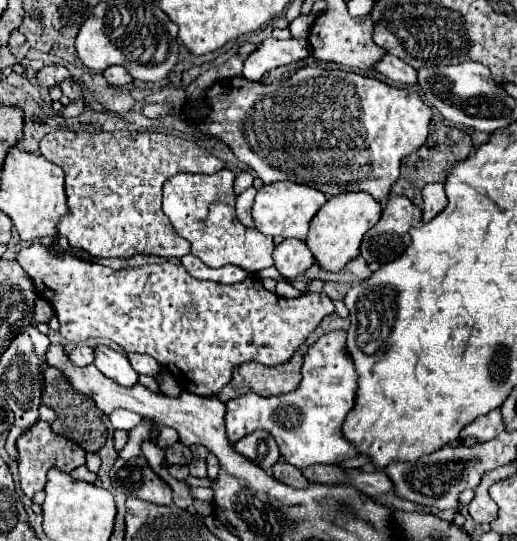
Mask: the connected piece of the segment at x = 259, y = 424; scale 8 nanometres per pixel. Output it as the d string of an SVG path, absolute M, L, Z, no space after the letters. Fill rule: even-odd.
M346 331L324 333L308 347L302 363L302 381L298 389L284 395L260 397L240 395L226 403L226 429L230 441L238 441L254 429L266 429L278 441L280 453L298 469L314 463L340 463L358 457L358 449L342 435L344 417L354 407L358 375L346 347Z

